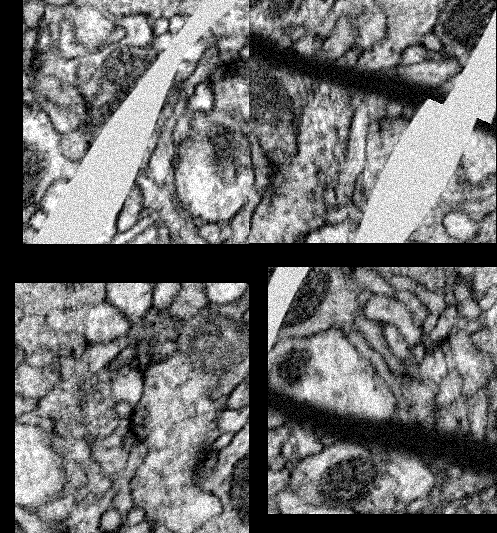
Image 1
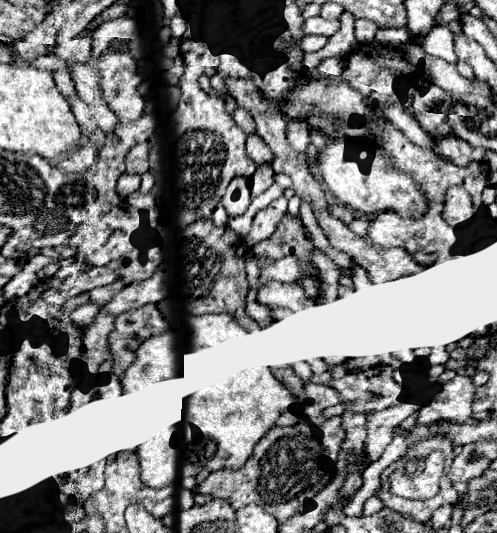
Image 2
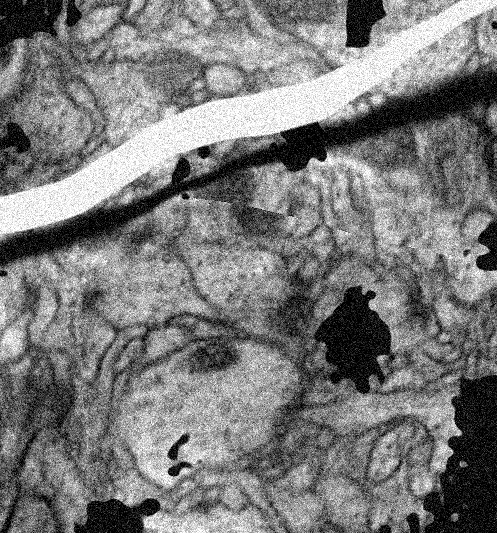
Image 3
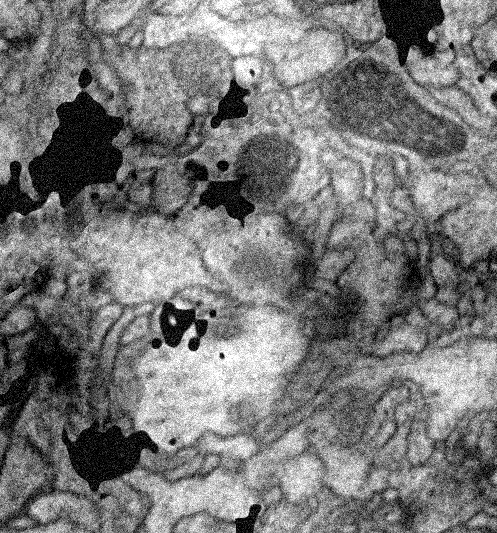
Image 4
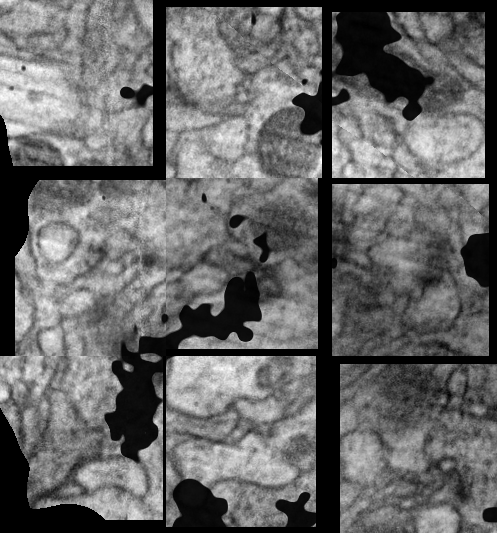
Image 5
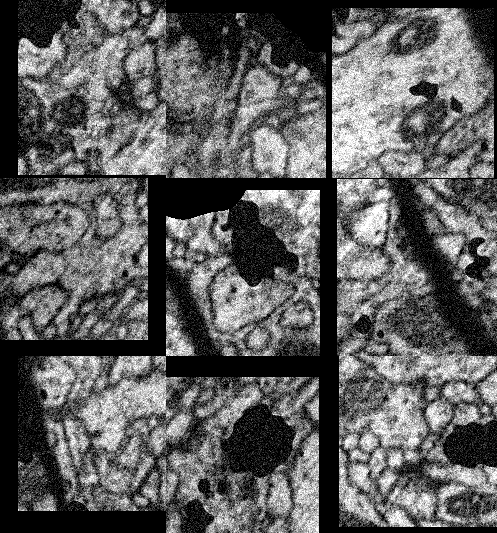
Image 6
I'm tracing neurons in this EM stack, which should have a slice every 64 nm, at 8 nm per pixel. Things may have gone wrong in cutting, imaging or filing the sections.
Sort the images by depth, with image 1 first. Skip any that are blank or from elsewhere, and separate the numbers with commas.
1, 2, 6, 5, 4, 3

